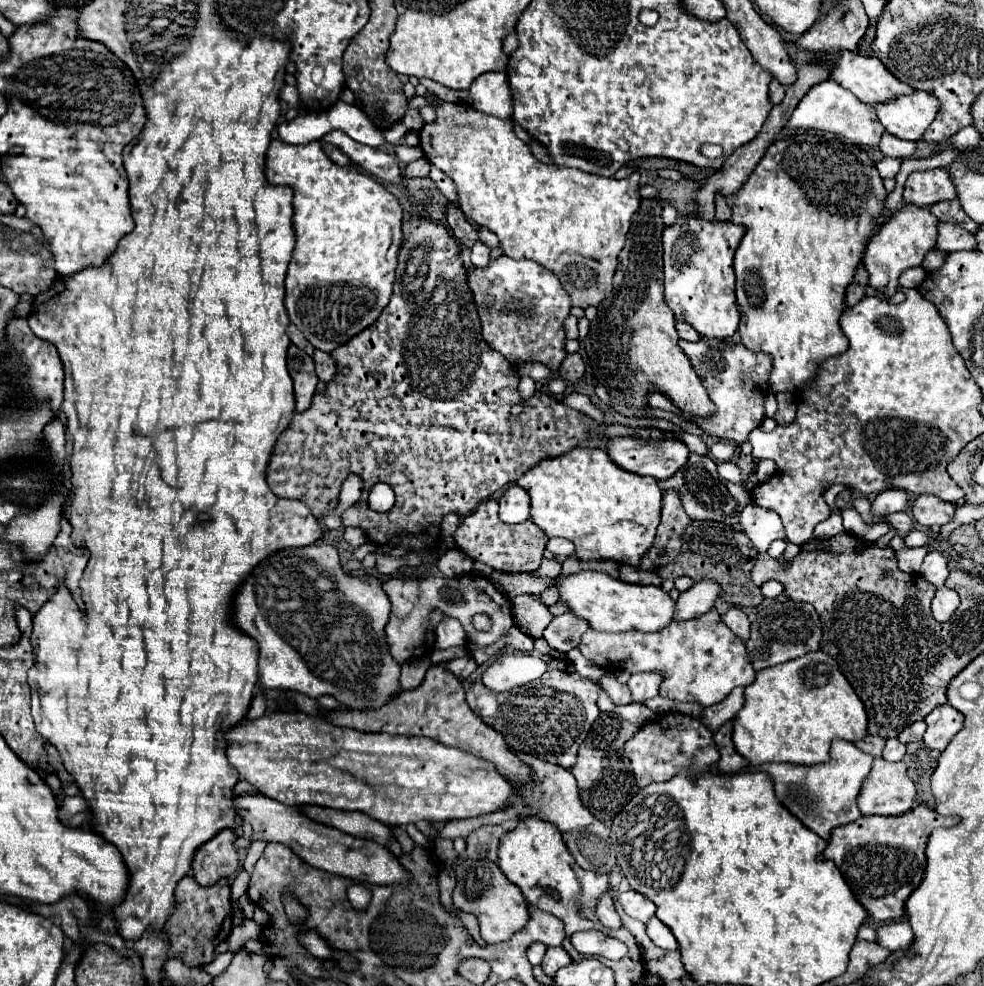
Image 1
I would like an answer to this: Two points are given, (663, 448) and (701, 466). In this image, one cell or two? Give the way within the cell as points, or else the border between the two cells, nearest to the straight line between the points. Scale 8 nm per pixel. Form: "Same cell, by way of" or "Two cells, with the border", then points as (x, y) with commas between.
Two cells, with the border (665, 480), (671, 478), (679, 469), (681, 469), (681, 467), (683, 467), (683, 465), (685, 465), (690, 453)

